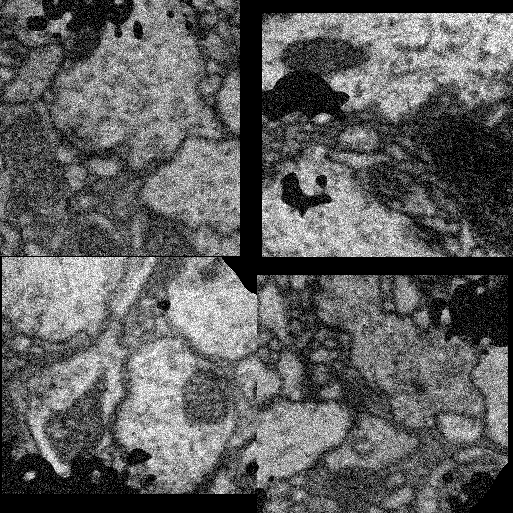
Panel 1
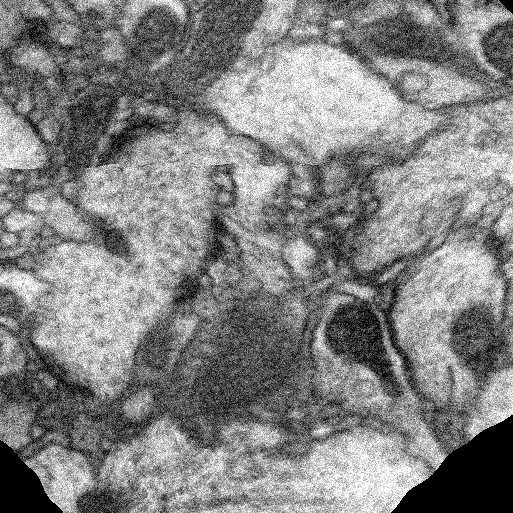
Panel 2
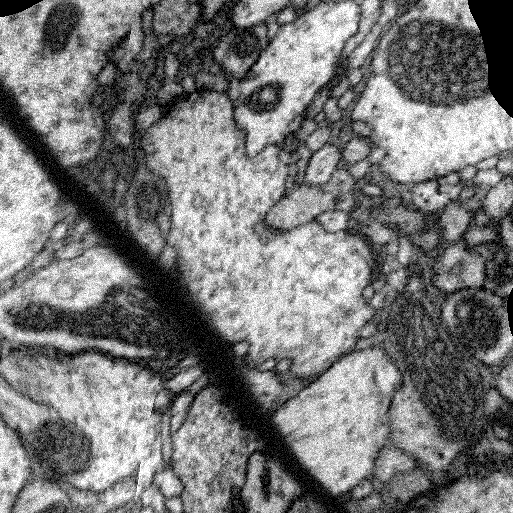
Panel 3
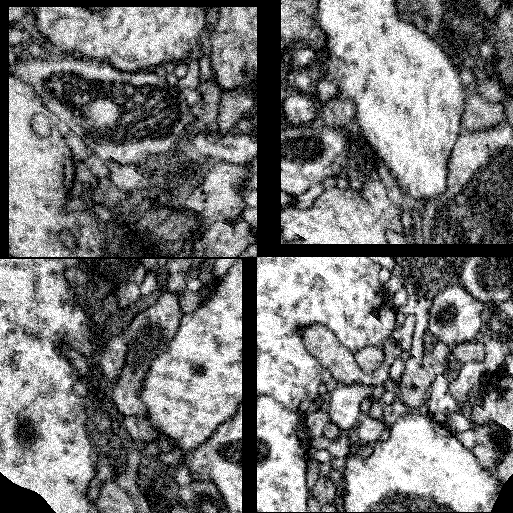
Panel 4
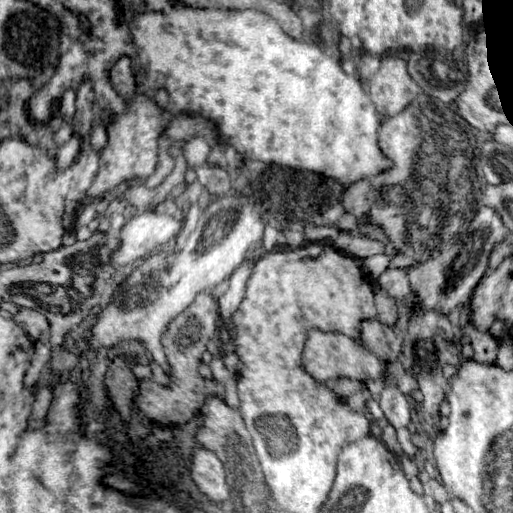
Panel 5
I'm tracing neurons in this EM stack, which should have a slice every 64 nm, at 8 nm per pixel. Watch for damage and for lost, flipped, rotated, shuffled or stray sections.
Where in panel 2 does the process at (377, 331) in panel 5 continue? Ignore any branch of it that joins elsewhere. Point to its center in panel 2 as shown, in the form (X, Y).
(69, 190)

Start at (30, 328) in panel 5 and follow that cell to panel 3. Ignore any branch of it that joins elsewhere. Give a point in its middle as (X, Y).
(70, 250)

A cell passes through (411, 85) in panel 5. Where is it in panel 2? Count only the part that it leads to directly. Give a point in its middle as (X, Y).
(299, 31)

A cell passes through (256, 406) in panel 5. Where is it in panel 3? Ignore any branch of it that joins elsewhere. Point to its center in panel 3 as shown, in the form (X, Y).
(300, 290)

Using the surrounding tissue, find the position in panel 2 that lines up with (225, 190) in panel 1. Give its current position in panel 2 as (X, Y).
(271, 81)

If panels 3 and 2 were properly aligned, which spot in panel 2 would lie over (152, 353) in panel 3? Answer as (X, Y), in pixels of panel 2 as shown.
(380, 314)

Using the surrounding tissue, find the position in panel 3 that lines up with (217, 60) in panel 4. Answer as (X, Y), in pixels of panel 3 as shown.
(187, 416)

